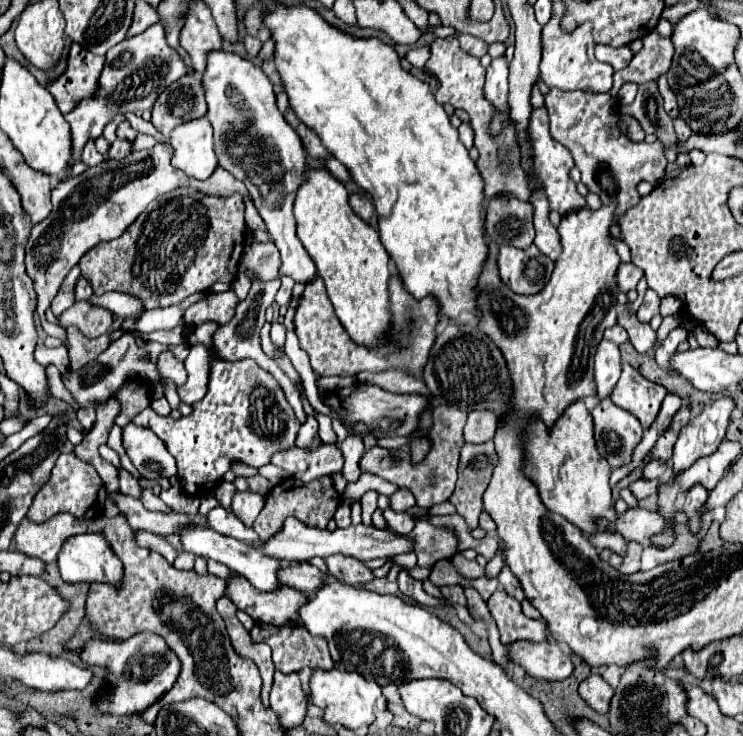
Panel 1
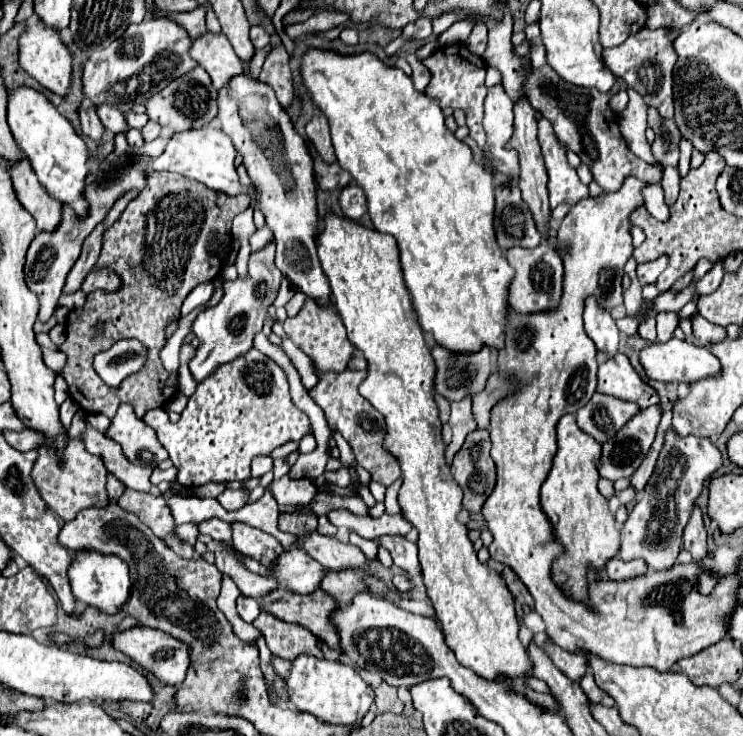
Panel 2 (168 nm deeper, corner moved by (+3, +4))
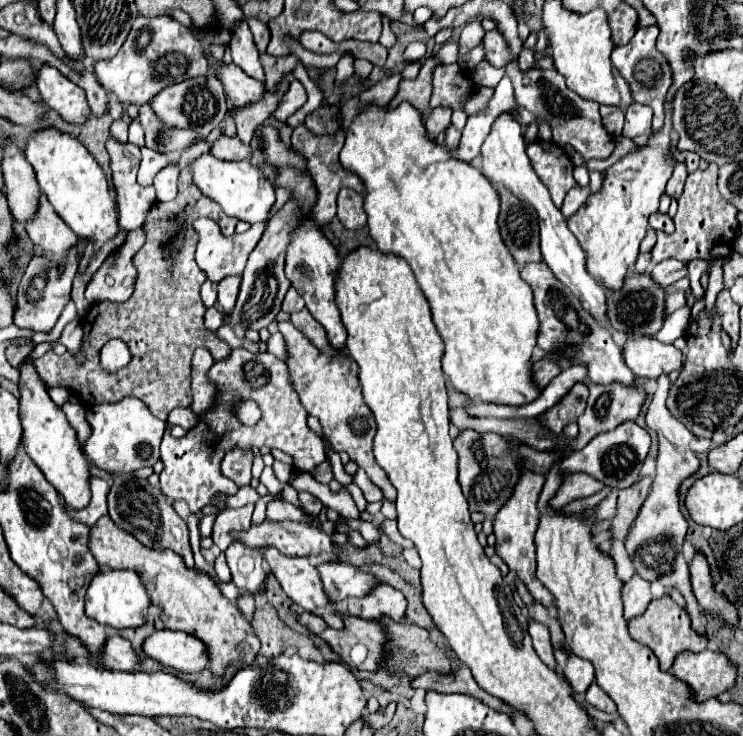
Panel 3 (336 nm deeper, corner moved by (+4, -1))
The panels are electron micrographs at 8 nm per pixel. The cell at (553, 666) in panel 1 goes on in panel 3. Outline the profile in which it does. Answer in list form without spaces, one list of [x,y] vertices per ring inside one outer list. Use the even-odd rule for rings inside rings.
[[[569,648],[554,649],[557,671],[563,672],[575,694],[585,694],[595,680],[595,670],[589,660],[579,658]]]

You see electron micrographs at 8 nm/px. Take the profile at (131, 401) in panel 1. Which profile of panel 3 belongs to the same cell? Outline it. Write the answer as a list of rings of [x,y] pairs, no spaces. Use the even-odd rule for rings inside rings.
[[[185,168],[179,176],[177,198],[171,202],[153,204],[147,214],[143,226],[147,232],[147,242],[133,258],[133,264],[139,272],[133,298],[123,304],[101,302],[91,308],[93,320],[89,322],[91,328],[83,344],[87,354],[85,364],[77,364],[69,352],[57,356],[51,350],[35,360],[33,364],[43,382],[75,392],[85,408],[93,408],[95,404],[103,402],[117,402],[123,396],[133,394],[149,406],[153,416],[167,420],[173,408],[191,406],[191,358],[195,348],[209,348],[215,360],[225,360],[225,356],[231,352],[231,346],[203,324],[205,306],[201,302],[199,288],[207,276],[195,264],[197,232],[191,226],[191,220],[201,216],[217,220],[221,228],[235,228],[237,224],[237,218],[227,216],[217,202],[199,192],[199,188],[193,184],[189,168]],[[111,338],[125,340],[133,360],[117,372],[97,372],[99,350]]]

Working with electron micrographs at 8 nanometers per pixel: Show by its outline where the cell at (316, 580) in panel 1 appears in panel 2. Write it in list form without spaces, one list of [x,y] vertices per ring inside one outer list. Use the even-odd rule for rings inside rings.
[[[326,571],[320,581],[320,589],[338,605],[348,605],[352,597],[364,589],[364,583],[360,583],[354,571]]]

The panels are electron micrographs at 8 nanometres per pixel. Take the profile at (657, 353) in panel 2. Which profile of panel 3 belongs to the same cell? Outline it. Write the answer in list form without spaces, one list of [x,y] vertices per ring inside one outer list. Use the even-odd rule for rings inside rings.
[[[627,338],[627,342],[621,348],[623,352],[623,360],[629,366],[629,370],[637,376],[637,378],[659,378],[661,374],[671,374],[671,372],[681,372],[683,364],[681,364],[681,350],[677,350],[671,344],[663,344],[659,340],[651,340],[651,338]]]

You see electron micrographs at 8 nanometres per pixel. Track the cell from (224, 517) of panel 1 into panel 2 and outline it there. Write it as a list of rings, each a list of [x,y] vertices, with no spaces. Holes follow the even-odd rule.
[[[234,521],[230,523],[232,527],[232,545],[242,551],[244,555],[250,555],[258,561],[262,561],[264,565],[272,563],[282,551],[284,547],[278,543],[278,539],[274,535],[268,535],[256,527],[250,527],[246,523]]]

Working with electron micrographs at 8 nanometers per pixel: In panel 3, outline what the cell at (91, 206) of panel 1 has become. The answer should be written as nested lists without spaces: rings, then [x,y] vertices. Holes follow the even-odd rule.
[[[71,248],[65,264],[65,272],[59,272],[59,268],[47,258],[47,256],[33,256],[31,262],[25,268],[25,274],[19,282],[17,290],[17,310],[15,310],[15,326],[27,328],[31,332],[51,332],[55,322],[59,320],[63,308],[71,300],[71,282],[79,270],[79,248]]]

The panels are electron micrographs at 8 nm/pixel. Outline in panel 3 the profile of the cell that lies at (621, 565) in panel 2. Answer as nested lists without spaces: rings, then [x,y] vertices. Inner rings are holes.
[[[639,574],[631,576],[631,580],[623,584],[621,592],[623,592],[623,604],[625,604],[625,620],[641,616],[641,612],[645,612],[645,608],[651,602],[649,582],[643,580]]]

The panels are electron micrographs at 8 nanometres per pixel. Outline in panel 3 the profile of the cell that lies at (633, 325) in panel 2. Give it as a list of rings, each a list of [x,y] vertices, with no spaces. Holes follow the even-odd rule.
[[[677,290],[677,292],[673,292],[673,294],[669,294],[667,296],[667,314],[671,314],[671,312],[675,312],[677,308],[681,308],[681,306],[685,306],[685,290]]]

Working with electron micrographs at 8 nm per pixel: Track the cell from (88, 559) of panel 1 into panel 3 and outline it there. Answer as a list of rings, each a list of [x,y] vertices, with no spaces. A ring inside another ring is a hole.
[[[103,570],[101,574],[97,574],[93,578],[85,600],[87,600],[85,612],[99,624],[111,626],[115,630],[143,626],[147,622],[147,614],[149,614],[149,606],[151,606],[149,594],[147,594],[145,586],[141,584],[139,574],[133,570]]]

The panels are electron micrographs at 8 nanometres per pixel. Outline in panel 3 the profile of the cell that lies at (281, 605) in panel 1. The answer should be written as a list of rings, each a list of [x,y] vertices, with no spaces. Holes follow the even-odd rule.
[[[303,612],[301,616],[297,616],[299,622],[303,626],[307,626],[311,632],[315,632],[317,636],[321,636],[323,640],[327,640],[331,644],[331,648],[355,670],[369,670],[369,672],[377,672],[381,670],[381,660],[385,658],[385,632],[381,632],[381,626],[377,622],[371,620],[361,620],[361,618],[353,618],[353,616],[345,616],[345,630],[333,630],[325,624],[323,618]]]

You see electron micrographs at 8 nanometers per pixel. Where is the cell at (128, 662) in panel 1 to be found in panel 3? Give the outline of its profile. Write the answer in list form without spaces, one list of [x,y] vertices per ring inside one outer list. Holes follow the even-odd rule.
[[[159,630],[143,644],[143,652],[163,666],[179,672],[201,672],[209,664],[209,652],[193,634],[177,630]]]

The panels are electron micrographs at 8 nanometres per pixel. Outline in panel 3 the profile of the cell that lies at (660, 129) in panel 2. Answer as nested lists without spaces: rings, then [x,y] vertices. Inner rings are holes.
[[[675,164],[675,170],[673,170],[673,176],[671,176],[671,180],[669,180],[669,184],[667,184],[667,194],[671,196],[671,198],[679,198],[681,196],[681,192],[683,192],[683,184],[685,184],[685,178],[687,178],[687,168],[683,166],[683,164]]]

